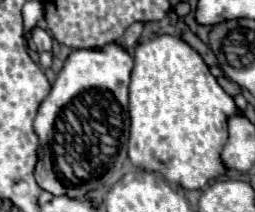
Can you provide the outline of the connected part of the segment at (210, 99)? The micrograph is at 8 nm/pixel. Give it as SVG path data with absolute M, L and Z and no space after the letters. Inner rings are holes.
M158 36L136 48L128 106L128 156L136 168L160 174L184 190L204 188L210 180L228 172L222 162L222 148L228 138L226 116L236 114L238 108L210 74L200 54L184 40Z

